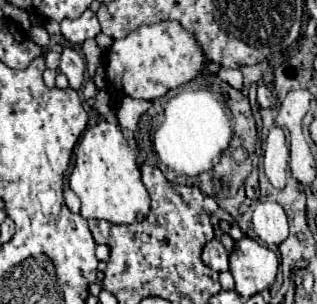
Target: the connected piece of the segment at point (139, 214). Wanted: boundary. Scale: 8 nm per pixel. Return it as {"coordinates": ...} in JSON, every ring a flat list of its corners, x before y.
{"coordinates":[[98,121,96,125,88,127,76,147,76,161,74,161,74,169,70,175,70,189,78,195,82,207,80,207,80,215,84,219,104,219,108,223,118,223,118,225,130,225,130,223,138,223,142,219,146,219,146,215,150,213,150,195,146,191,146,187,142,185,140,179,140,169,138,169,138,151,130,149,126,145,126,139,120,131,118,125,110,125,108,121]]}

